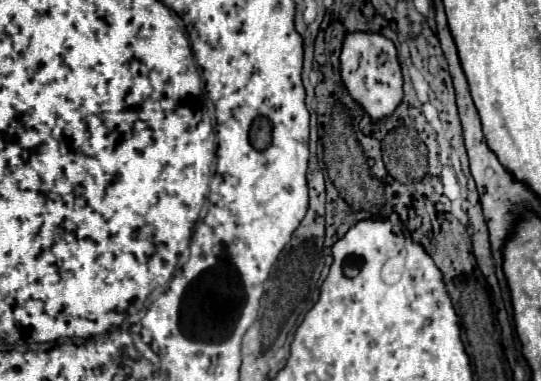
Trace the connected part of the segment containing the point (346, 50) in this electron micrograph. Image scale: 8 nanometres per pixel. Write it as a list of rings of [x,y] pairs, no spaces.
[[[347,33],[343,39],[343,49],[339,55],[341,79],[349,95],[367,111],[371,121],[389,117],[403,99],[403,75],[397,61],[397,51],[391,39],[379,33]]]

